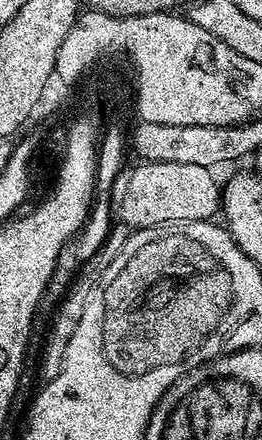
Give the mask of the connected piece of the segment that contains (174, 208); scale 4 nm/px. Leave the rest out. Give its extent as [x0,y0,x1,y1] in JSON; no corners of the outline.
[116,160,220,230]

